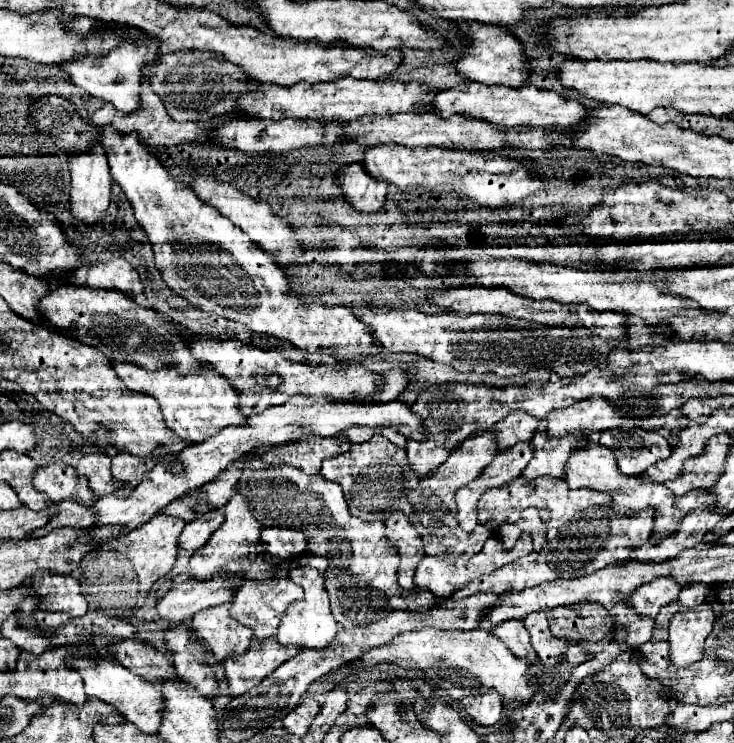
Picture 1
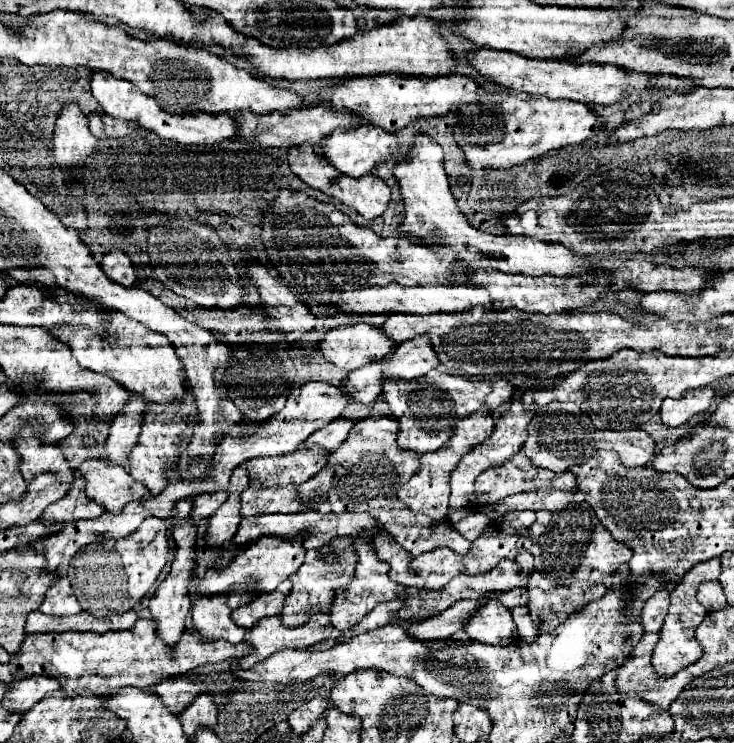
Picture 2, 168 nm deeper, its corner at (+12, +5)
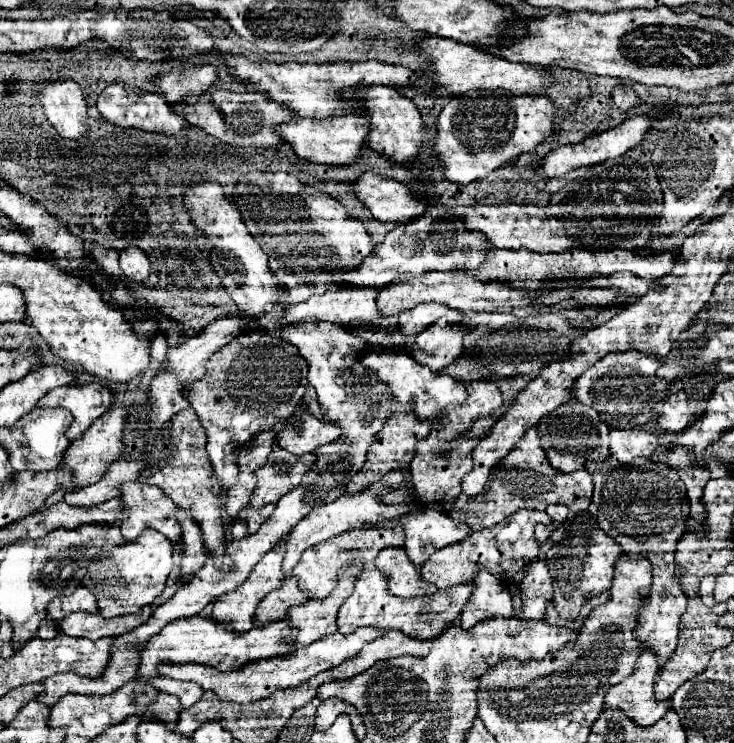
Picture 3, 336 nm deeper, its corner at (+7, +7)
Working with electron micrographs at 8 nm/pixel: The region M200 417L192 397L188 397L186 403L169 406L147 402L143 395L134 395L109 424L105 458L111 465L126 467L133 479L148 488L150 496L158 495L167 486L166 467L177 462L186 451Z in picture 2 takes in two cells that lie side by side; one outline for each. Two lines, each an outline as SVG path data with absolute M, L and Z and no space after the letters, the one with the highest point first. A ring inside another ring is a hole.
M134 395L109 424L104 451L111 465L127 466L131 451L139 442L141 422L146 414L145 402L147 399L143 395Z
M188 397L186 403L172 406L145 402L145 410L139 442L131 451L126 468L133 479L148 488L150 496L155 496L166 488L166 467L177 462L183 451L186 451L193 437L193 428L200 421L201 414L192 397Z

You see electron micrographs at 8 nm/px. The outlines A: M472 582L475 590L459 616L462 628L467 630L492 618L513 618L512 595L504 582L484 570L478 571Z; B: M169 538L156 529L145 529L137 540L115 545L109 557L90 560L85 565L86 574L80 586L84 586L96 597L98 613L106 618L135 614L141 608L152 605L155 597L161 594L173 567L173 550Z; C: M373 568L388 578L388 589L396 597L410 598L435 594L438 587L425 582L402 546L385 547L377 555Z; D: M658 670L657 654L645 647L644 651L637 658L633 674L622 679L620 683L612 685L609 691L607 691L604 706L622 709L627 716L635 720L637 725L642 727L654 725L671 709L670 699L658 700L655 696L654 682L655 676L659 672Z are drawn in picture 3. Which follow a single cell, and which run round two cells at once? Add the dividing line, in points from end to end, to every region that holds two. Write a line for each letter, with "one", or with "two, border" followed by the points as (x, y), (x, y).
A: one
B: one
C: one
D: one

